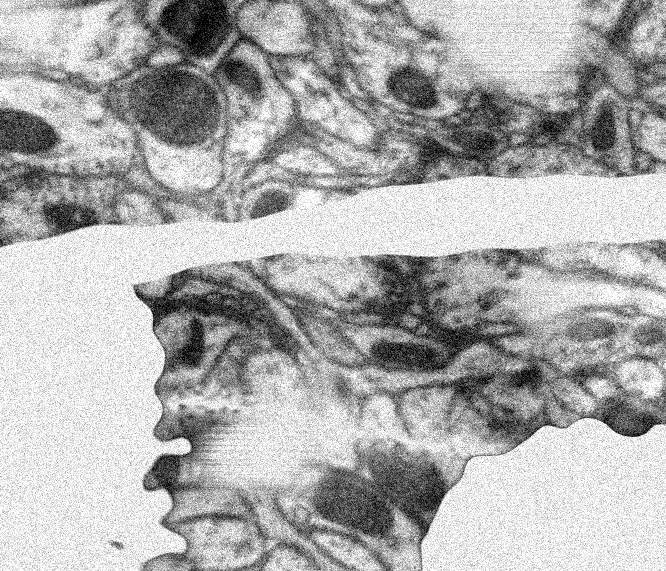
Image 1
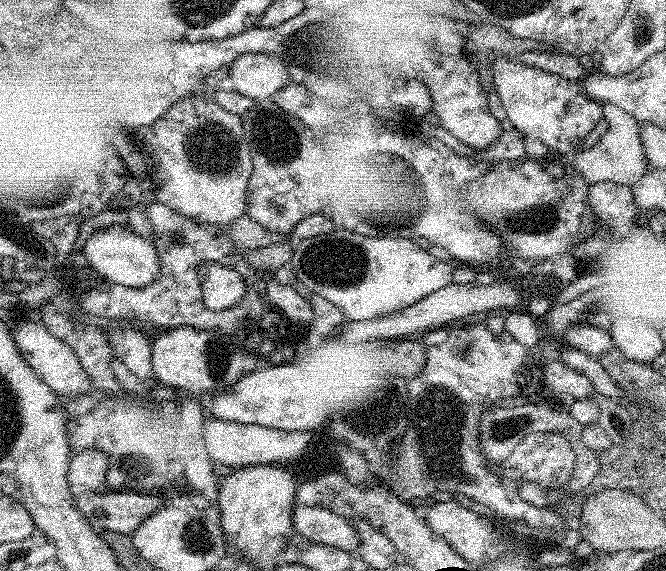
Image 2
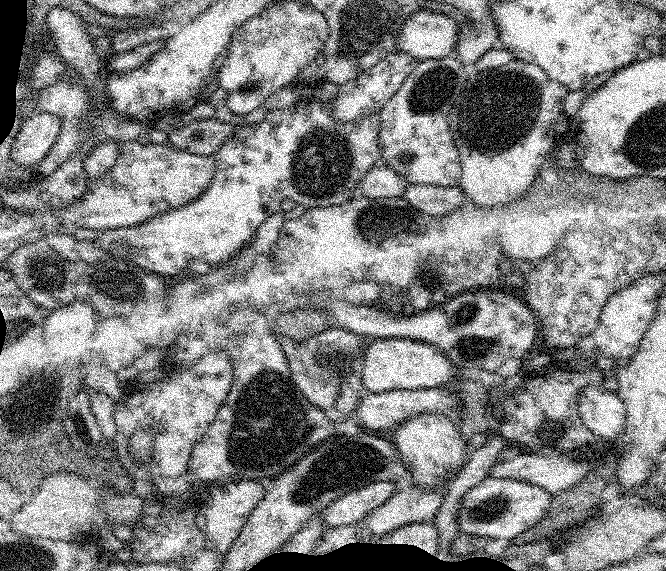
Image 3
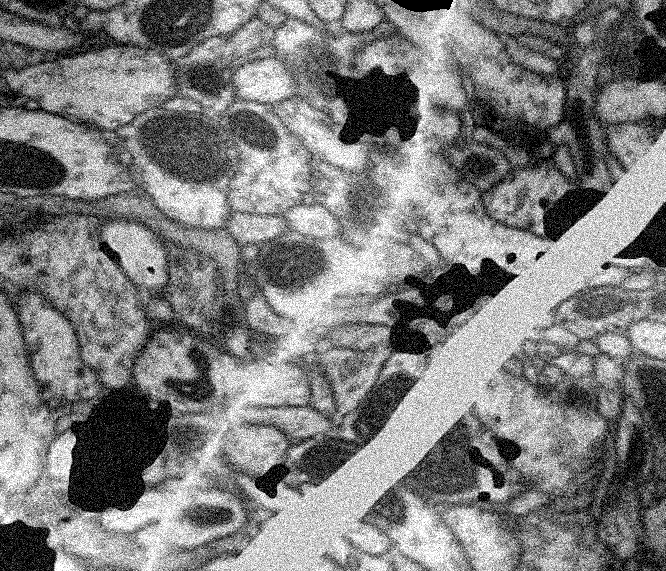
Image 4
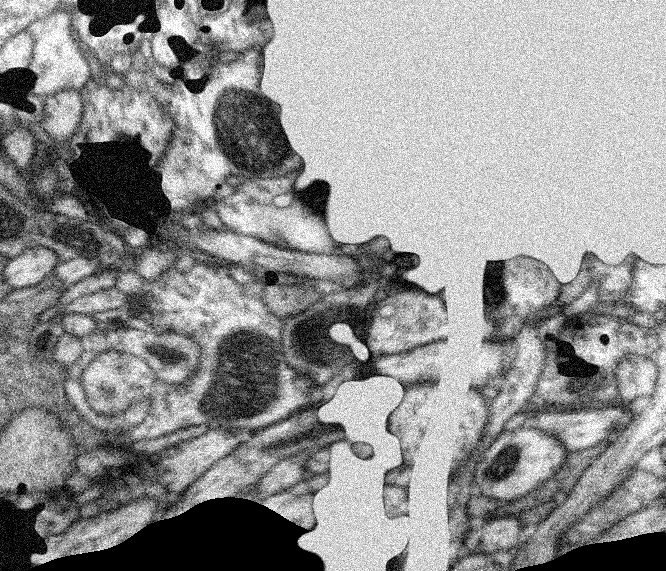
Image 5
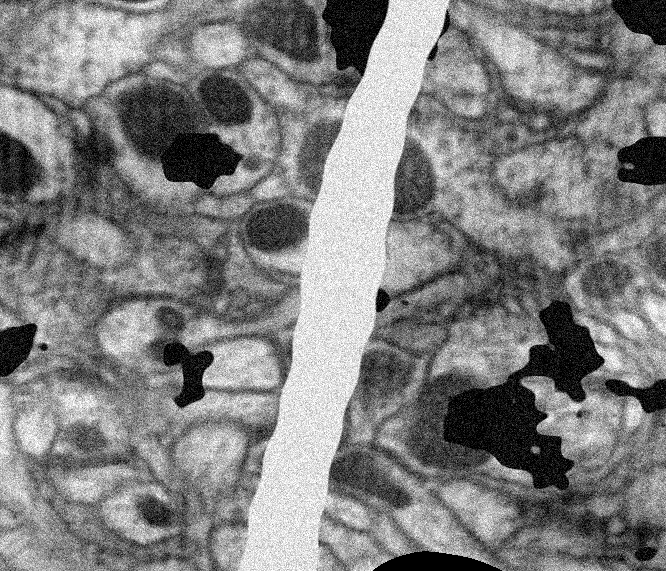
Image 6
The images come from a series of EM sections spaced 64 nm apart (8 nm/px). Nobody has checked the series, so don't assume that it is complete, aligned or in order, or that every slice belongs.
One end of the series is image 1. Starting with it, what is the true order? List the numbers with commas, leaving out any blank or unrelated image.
1, 4, 3, 6, 5, 2

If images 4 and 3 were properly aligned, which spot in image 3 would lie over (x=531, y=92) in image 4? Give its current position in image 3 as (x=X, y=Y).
(x=147, y=82)

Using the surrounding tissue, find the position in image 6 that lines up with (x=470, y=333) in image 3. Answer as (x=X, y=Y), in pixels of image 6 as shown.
(x=167, y=338)

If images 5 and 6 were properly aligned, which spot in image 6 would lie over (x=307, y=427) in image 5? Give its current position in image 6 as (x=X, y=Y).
(x=377, y=475)

